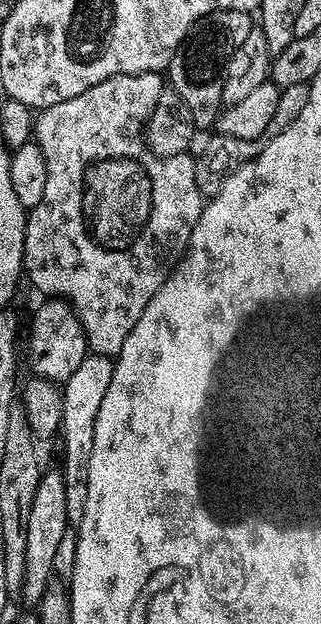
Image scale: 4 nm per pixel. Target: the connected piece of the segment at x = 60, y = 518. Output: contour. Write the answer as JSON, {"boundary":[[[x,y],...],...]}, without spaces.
{"boundary":[[[44,469],[39,476],[37,493],[29,508],[29,524],[25,524],[25,580],[21,584],[18,597],[31,608],[38,607],[45,588],[53,580],[51,569],[55,566],[55,557],[63,546],[63,537],[67,534],[69,523],[65,508],[65,480],[62,469]]]}

